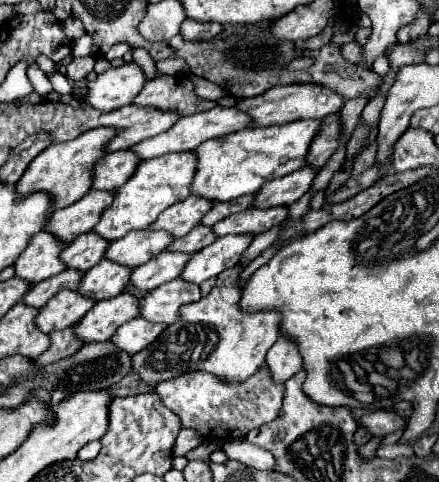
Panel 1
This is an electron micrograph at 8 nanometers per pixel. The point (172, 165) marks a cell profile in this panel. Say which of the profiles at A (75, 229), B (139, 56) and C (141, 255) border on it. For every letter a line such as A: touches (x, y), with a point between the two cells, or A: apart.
A: touches (103, 211)
B: apart
C: touches (130, 231)

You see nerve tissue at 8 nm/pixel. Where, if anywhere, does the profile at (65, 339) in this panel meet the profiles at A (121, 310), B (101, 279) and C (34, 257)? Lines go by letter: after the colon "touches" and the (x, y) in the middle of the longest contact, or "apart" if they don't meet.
A: touches (78, 335)
B: apart
C: apart

